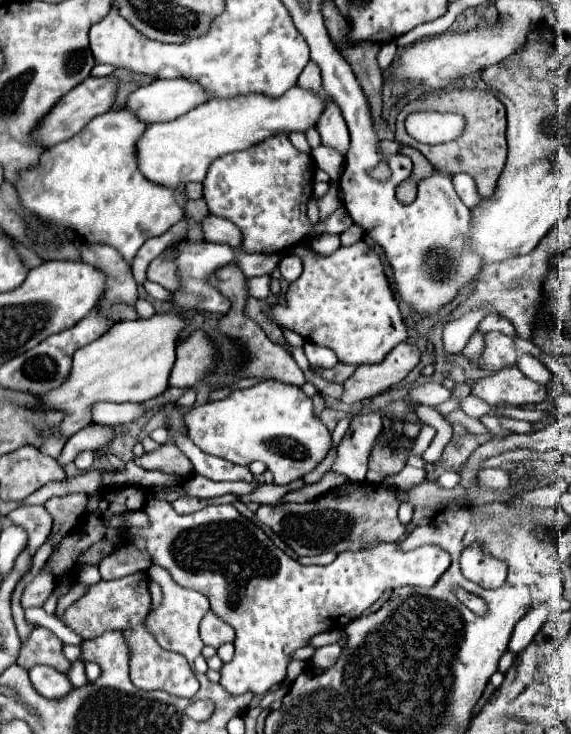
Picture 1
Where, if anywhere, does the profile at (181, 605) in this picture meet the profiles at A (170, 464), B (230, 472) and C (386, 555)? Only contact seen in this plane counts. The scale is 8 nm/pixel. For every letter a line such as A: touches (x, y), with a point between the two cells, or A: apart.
A: apart
B: apart
C: touches (183, 585)

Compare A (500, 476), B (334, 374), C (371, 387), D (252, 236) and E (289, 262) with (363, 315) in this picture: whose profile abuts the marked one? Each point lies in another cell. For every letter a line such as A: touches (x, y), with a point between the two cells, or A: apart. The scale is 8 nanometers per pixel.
A: apart
B: touches (348, 363)
C: touches (385, 357)
D: touches (296, 244)
E: touches (302, 265)

